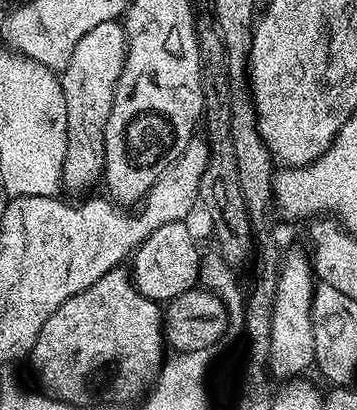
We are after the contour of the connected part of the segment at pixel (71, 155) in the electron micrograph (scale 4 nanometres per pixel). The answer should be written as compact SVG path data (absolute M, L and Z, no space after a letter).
M120 20L99 23L99 27L87 31L87 35L75 43L67 67L60 70L61 90L67 103L67 155L63 157L61 184L73 193L88 194L88 189L102 180L107 119L111 119L111 103L123 71L126 44L127 34Z

